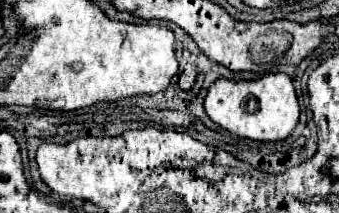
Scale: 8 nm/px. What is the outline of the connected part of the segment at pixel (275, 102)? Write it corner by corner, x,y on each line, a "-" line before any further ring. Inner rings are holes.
268,73
256,81
234,81
218,79
208,89
204,99
204,109
208,117
222,129
246,137
252,141
280,141
286,139
298,123
300,107
298,97
292,85
292,79
286,73

